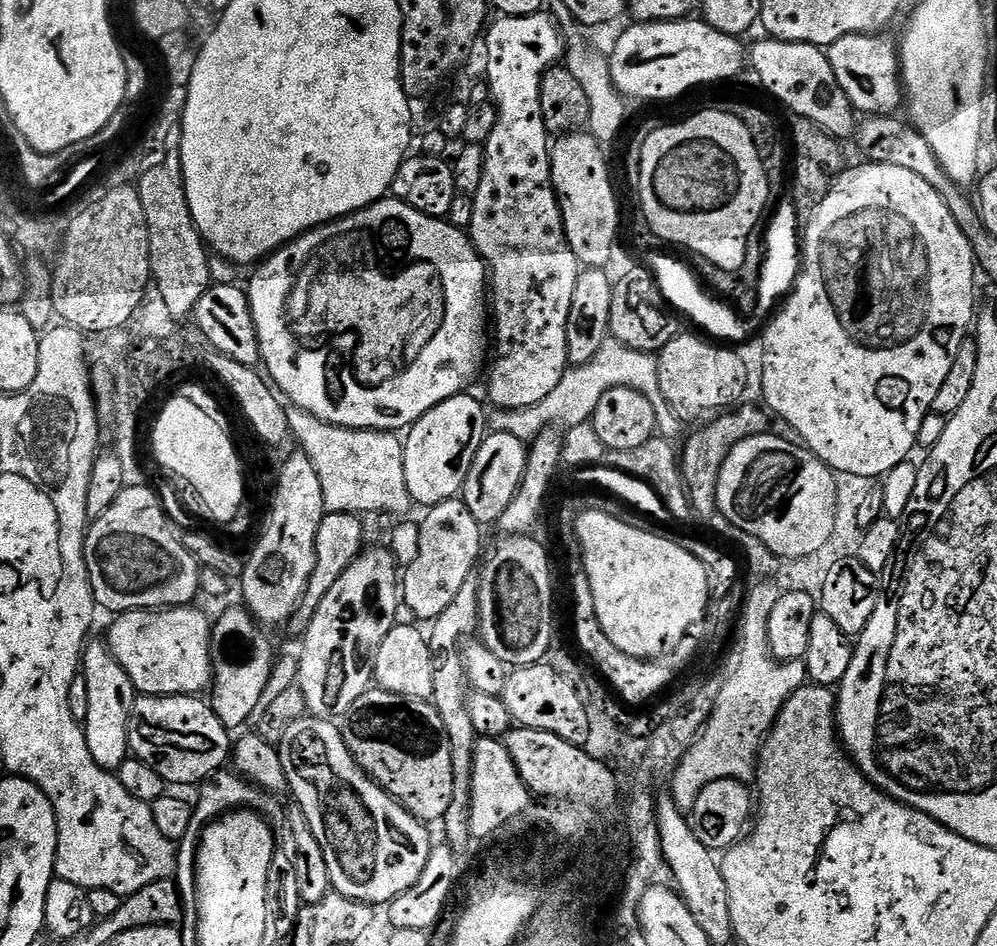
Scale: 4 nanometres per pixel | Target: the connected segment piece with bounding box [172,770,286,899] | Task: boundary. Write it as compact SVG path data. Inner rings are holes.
M221 770L212 772L199 785L200 801L195 801L192 817L190 818L190 830L178 842L176 851L176 871L172 875L175 895L179 898L191 899L195 893L196 880L196 854L200 844L200 833L208 827L214 820L220 819L226 812L233 810L247 810L249 812L258 812L265 817L272 816L283 817L286 812L285 805L280 805L275 795L264 791L259 784L253 784L252 781L241 776L235 770Z

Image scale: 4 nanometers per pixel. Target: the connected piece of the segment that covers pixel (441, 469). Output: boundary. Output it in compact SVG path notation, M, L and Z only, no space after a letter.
M472 394L451 396L446 402L434 406L422 419L417 420L411 428L407 429L406 435L403 437L406 486L417 505L431 506L447 500L455 500L464 491L464 483L470 474L470 466L474 462L485 436L490 432L489 413L487 411L484 413L483 406L474 397L468 395Z

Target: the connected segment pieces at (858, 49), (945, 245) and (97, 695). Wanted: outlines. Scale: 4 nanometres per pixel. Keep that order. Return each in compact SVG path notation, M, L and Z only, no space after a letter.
M884 34L843 36L830 45L827 53L830 66L834 70L834 78L838 86L842 86L857 113L883 116L895 113L899 104L901 107L902 77L895 39L887 40Z
M860 162L857 168L851 168L849 167L837 176L836 181L828 189L827 195L822 198L819 206L811 209L809 216L812 217L808 220L808 229L805 230L804 228L802 232L802 263L799 268L799 276L796 277L795 285L790 295L783 301L782 306L784 305L784 309L781 310L780 308L771 317L773 320L769 322L768 329L764 332L764 365L760 368L760 384L764 387L764 400L777 412L775 415L779 419L785 420L790 426L794 426L796 436L802 441L803 447L812 451L823 464L828 465L832 469L833 473L883 478L888 475L890 470L894 470L894 466L898 466L903 460L909 459L913 455L911 452L912 448L915 449L917 447L918 430L922 430L922 422L927 418L928 413L932 411L934 398L938 398L938 390L942 390L942 382L946 382L946 374L950 374L953 358L958 354L962 342L969 339L970 329L974 324L974 313L977 311L976 276L978 277L978 265L976 255L972 249L972 243L966 238L962 226L958 226L958 222L954 222L954 214L950 214L950 206L946 206L942 194L938 194L938 190L934 190L934 186L930 186L930 182L926 182L926 178L918 178L918 174L913 174L910 170L902 170L902 166L886 166L885 164Z
M104 642L89 643L85 647L82 674L86 678L86 694L90 694L90 710L82 722L86 746L90 746L90 754L94 754L94 762L98 762L98 766L115 770L130 756L128 727L132 717L132 704L138 695L136 687Z

